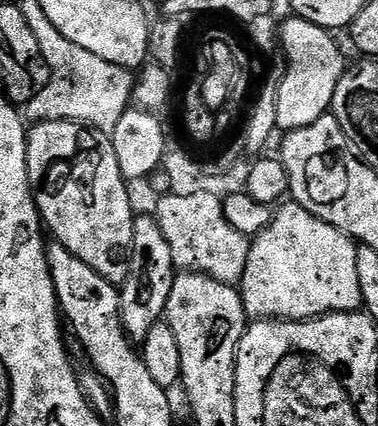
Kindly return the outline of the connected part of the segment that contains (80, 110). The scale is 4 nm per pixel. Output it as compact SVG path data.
M47 24L33 25L34 40L38 40L38 48L42 48L42 56L48 65L48 83L42 92L34 100L30 100L26 107L26 118L29 123L53 122L54 120L66 120L67 122L81 122L84 126L90 126L93 130L101 130L103 134L111 135L114 128L118 128L118 120L133 105L132 94L136 97L135 105L142 110L160 112L160 109L168 102L172 94L172 77L169 71L163 70L158 65L148 64L139 71L140 79L132 90L133 71L122 68L118 64L110 64L110 60L102 60L102 56L94 56L94 52L86 52L74 40L66 40L58 28Z

